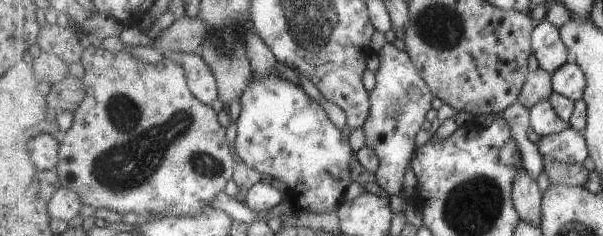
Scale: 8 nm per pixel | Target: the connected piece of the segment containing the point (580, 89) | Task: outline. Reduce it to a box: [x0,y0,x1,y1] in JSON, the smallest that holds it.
[552,63,587,103]

